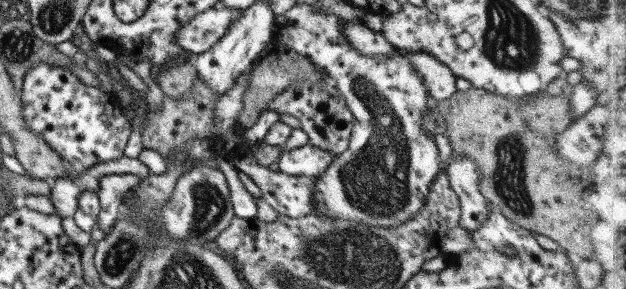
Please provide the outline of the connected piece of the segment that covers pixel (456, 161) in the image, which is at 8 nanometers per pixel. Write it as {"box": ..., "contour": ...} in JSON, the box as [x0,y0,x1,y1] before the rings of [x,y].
{"box":[442,154,489,232],"contour":[[[458,154],[451,157],[450,163],[443,166],[442,172],[447,175],[450,189],[457,195],[459,201],[461,212],[458,226],[468,232],[478,230],[480,224],[487,218],[489,209],[477,188],[480,172],[476,164]]]}

